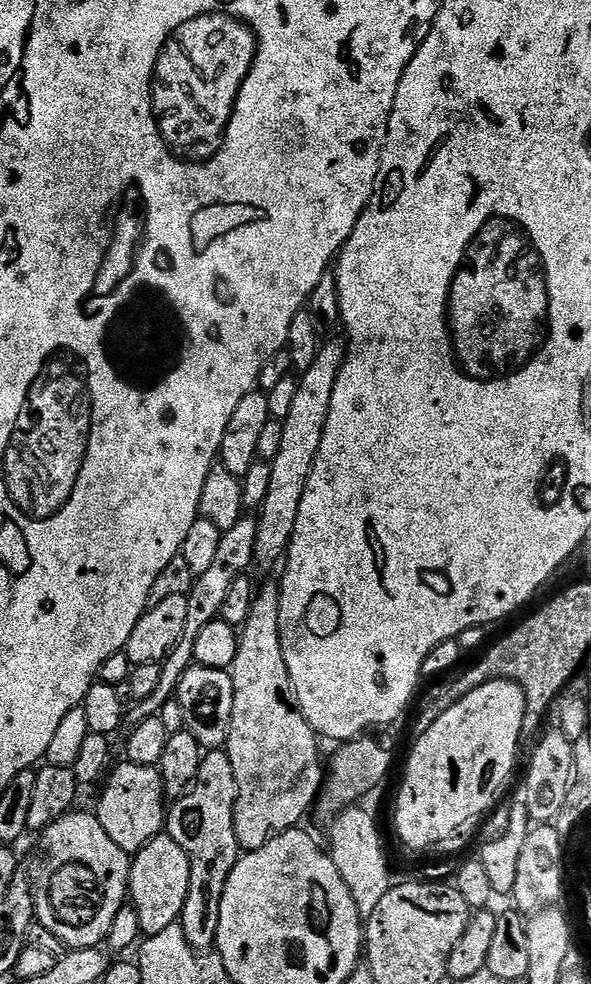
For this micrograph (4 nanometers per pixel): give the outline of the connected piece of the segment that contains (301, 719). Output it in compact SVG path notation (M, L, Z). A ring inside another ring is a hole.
M275 579L268 580L264 585L257 587L255 589L254 595L252 597L252 605L250 606L249 616L246 618L244 624L239 629L238 632L240 641L238 642L238 654L234 654L234 662L231 666L232 673L232 681L234 682L234 714L230 718L230 734L228 735L228 743L226 745L226 751L228 753L228 757L230 758L230 766L234 766L234 782L236 783L236 805L234 806L234 834L238 834L238 842L240 843L241 849L244 852L253 852L254 850L258 850L262 846L266 846L266 842L270 842L274 839L278 834L282 834L286 830L290 830L291 828L297 827L301 823L300 819L303 818L304 815L307 814L308 811L313 811L314 805L317 803L319 794L320 794L320 786L324 782L324 777L326 775L325 769L322 767L322 760L320 764L320 748L316 743L318 743L318 737L315 732L312 731L311 726L306 722L306 718L302 713L300 713L300 709L293 706L294 704L294 693L292 691L292 683L290 682L290 670L286 670L286 658L282 658L282 638L280 637L280 585L277 583Z

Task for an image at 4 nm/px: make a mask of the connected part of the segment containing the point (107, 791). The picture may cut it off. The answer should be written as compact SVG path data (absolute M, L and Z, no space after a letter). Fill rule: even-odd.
M117 763L103 781L100 801L94 807L102 830L110 834L110 839L123 852L135 854L142 850L153 838L161 835L166 828L166 797L164 779L160 777L159 767L141 764Z

